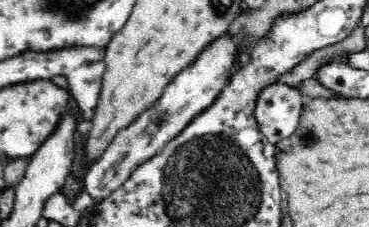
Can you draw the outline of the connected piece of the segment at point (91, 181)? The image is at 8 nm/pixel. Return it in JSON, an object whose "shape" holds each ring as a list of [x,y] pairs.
{"shape":[[[226,34],[205,48],[199,58],[189,68],[181,70],[163,90],[163,96],[143,112],[133,125],[120,131],[99,160],[87,170],[84,176],[84,191],[97,202],[119,188],[131,176],[132,171],[152,156],[159,154],[166,144],[174,139],[185,126],[209,105],[215,102],[218,94],[228,85],[232,66],[236,61],[236,40]]]}

